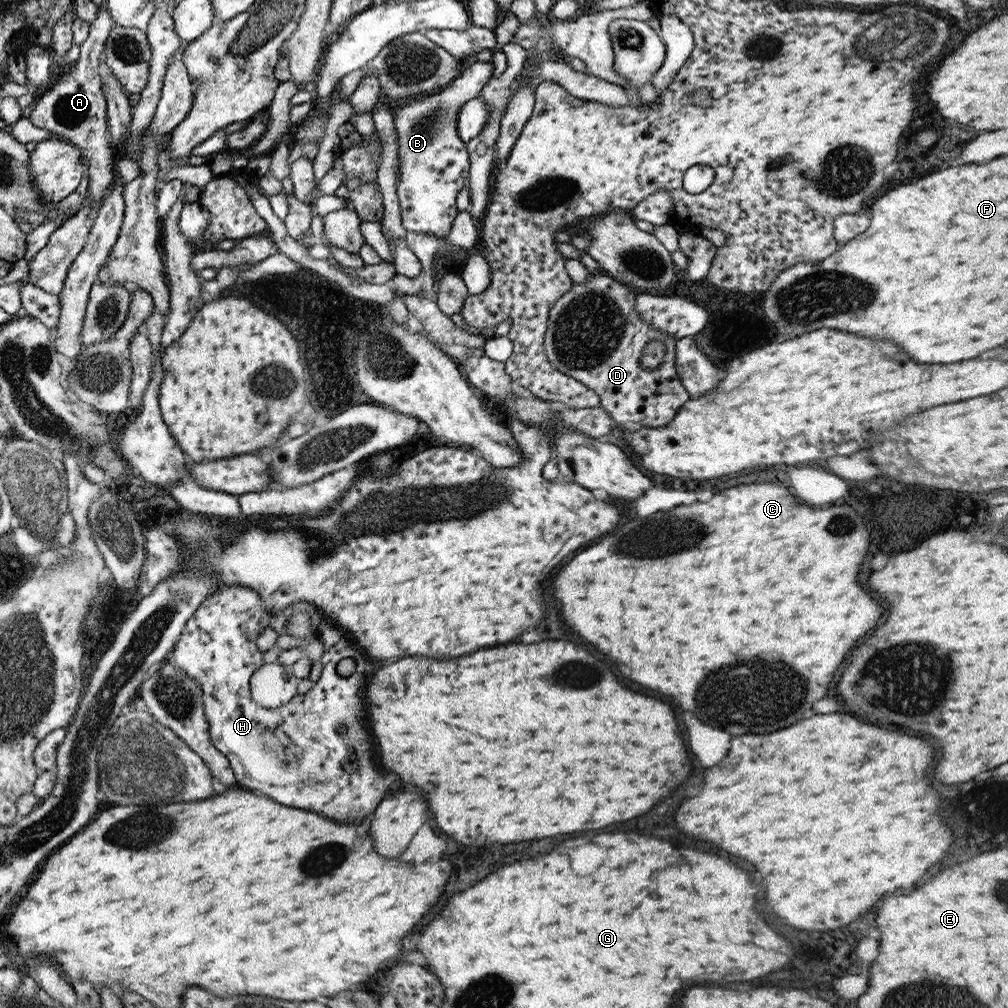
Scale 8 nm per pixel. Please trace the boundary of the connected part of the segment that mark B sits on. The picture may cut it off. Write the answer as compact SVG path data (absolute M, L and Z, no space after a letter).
M473 62L467 71L459 73L449 85L440 88L429 96L419 96L409 101L397 104L392 111L393 126L397 134L397 182L395 182L398 206L401 214L401 224L406 231L431 233L433 235L447 234L453 217L457 214L455 197L457 191L468 179L469 154L466 143L455 133L457 111L463 102L478 97L481 87L490 80L493 65L489 62Z

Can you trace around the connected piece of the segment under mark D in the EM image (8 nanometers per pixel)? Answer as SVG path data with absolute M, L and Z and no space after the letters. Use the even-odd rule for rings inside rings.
M602 271L593 273L593 276L591 276L585 284L571 284L567 292L561 294L561 296L559 296L559 298L551 305L551 308L549 308L547 326L543 334L544 353L547 362L549 362L557 372L562 372L564 375L578 380L585 384L587 388L595 392L600 399L599 407L603 408L608 416L611 416L611 420L616 423L617 427L629 428L636 427L637 425L643 427L659 427L667 425L667 423L673 419L673 415L675 415L677 409L679 409L679 407L681 407L681 405L683 405L683 403L685 403L690 397L685 388L681 386L679 376L675 374L675 341L677 341L677 338L675 338L675 336L669 337L669 334L665 334L665 332L654 330L649 324L645 324L645 322L639 318L637 312L635 312L635 295L637 295L637 293L629 288L627 284L623 284L623 282L611 278L611 276L608 276ZM651 340L657 340L657 342L661 340L665 345L663 359L661 359L661 364L657 365L655 369L643 369L643 367L639 365L639 358L641 358L643 348L645 348L645 345L648 344L647 342L651 342Z

